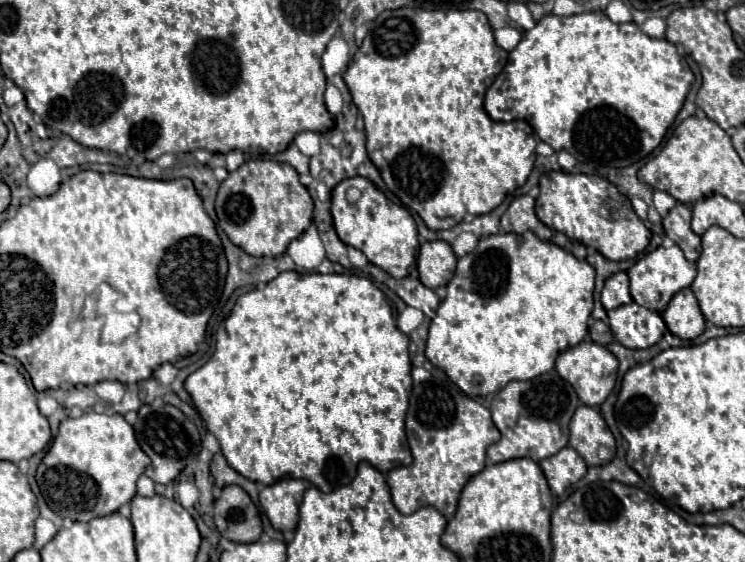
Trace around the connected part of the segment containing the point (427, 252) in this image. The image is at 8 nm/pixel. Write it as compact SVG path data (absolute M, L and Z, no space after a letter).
M427 241L419 249L417 257L417 269L419 279L425 287L435 289L439 285L447 285L453 277L457 265L457 257L453 255L453 249L445 241Z

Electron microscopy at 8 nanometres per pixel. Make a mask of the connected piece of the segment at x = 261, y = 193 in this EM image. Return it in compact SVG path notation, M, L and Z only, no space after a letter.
M249 159L221 183L215 211L219 227L227 233L233 245L253 257L277 257L285 253L289 241L311 225L313 199L299 183L299 175L289 163Z

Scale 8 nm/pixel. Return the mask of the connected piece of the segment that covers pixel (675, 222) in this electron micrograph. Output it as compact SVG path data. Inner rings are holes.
M677 203L667 217L663 217L665 233L675 241L685 253L687 261L697 261L701 253L701 237L691 231L691 209L683 203Z

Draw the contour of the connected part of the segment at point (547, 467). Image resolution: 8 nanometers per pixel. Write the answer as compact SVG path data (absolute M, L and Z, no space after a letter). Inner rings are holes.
M563 447L559 453L539 461L539 467L547 477L551 491L557 495L561 495L569 485L577 483L587 473L585 461L571 447Z

